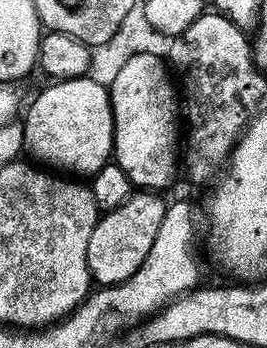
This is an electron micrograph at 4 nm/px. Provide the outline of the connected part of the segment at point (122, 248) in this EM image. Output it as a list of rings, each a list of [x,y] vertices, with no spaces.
[[[133,192],[118,208],[105,210],[97,217],[86,248],[86,260],[97,287],[116,286],[138,272],[158,236],[162,216],[166,216],[166,202],[160,198],[156,192]]]

